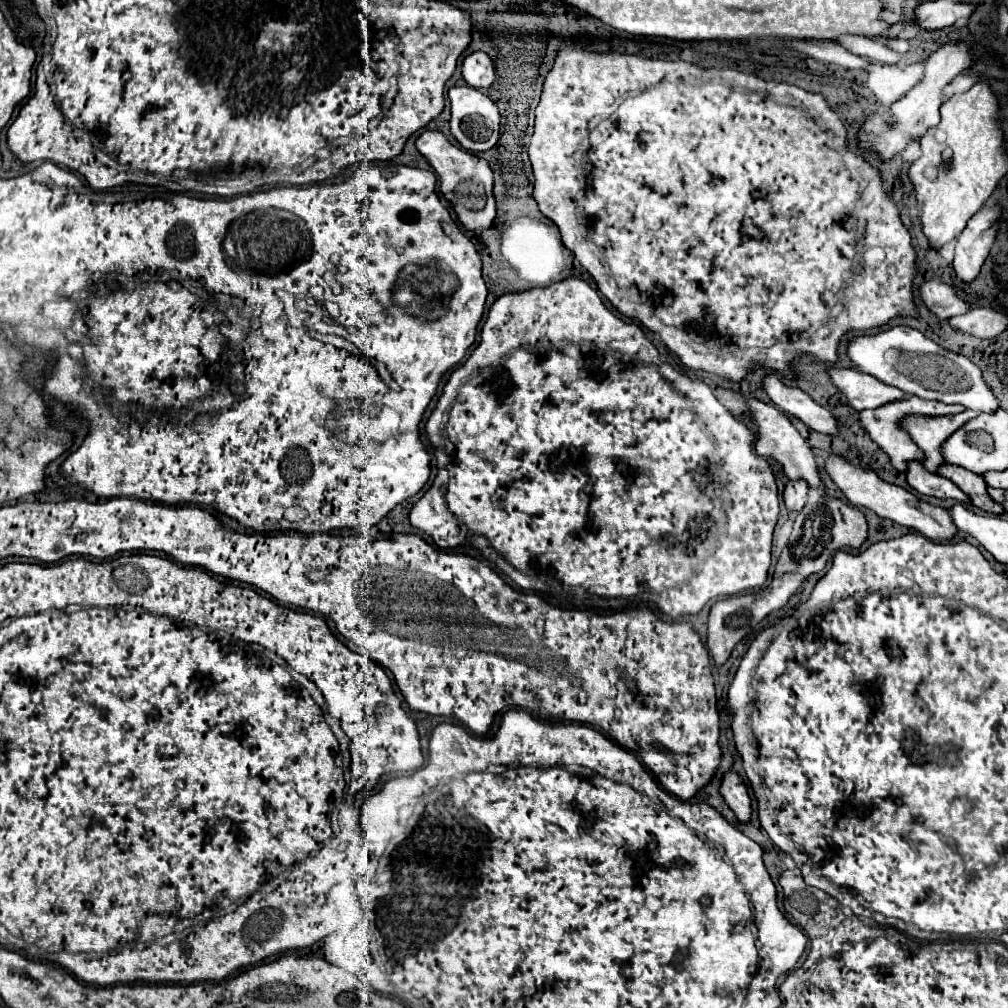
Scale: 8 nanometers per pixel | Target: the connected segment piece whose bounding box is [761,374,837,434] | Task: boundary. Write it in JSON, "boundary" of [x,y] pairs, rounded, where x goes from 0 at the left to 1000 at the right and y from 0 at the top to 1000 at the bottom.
{"boundary":[[[761,371],[755,377],[755,381],[757,381],[757,387],[761,389],[761,393],[767,397],[767,401],[773,403],[777,409],[791,413],[793,417],[797,417],[803,425],[807,425],[811,429],[830,431],[830,419],[824,413],[824,409],[818,407],[816,403],[813,403],[811,399],[807,399],[805,393],[799,391],[795,385],[779,381],[769,371]]]}

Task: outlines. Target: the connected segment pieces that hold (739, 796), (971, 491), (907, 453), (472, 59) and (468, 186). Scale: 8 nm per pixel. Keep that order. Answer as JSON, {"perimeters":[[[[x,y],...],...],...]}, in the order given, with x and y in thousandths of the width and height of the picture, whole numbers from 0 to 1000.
{"perimeters":[[[[719,766],[717,768],[713,786],[719,792],[721,800],[729,806],[729,810],[735,815],[741,815],[745,812],[745,794],[743,794],[741,782],[739,782],[737,774],[729,766]]],[[[934,460],[930,464],[930,470],[936,474],[941,474],[947,482],[955,484],[955,488],[961,492],[965,502],[969,502],[981,510],[989,510],[989,512],[995,510],[995,504],[991,504],[991,500],[987,500],[983,496],[983,492],[979,492],[979,482],[975,482],[975,476],[971,470],[965,470],[947,460]]],[[[900,393],[896,397],[886,397],[882,401],[876,401],[872,405],[866,405],[866,407],[854,407],[852,409],[852,419],[854,419],[856,427],[862,431],[862,435],[882,452],[886,464],[892,466],[892,468],[898,468],[900,456],[914,456],[916,454],[916,448],[892,425],[892,413],[898,413],[900,409],[914,409],[914,411],[922,411],[922,413],[930,413],[930,411],[936,413],[936,411],[949,411],[949,409],[955,409],[955,407],[957,405],[953,401],[936,401],[932,397],[916,397],[916,395],[910,395],[910,393]]],[[[469,52],[459,60],[459,77],[465,85],[477,89],[485,87],[491,79],[491,65],[481,52]]],[[[422,129],[414,137],[414,149],[422,155],[422,159],[430,165],[436,177],[436,187],[441,194],[441,198],[449,204],[449,208],[455,214],[455,220],[465,230],[475,230],[479,226],[485,226],[491,216],[491,196],[489,196],[489,171],[485,167],[485,161],[475,157],[469,151],[463,151],[451,143],[447,143],[439,131],[436,129]]]]}

